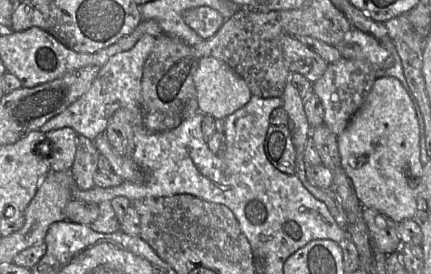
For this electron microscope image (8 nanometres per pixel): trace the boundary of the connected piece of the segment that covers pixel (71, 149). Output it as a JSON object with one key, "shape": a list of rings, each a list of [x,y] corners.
{"shape":[[[70,127],[49,131],[46,133],[45,144],[37,145],[36,154],[49,160],[51,172],[69,170],[76,155],[77,136]]]}

